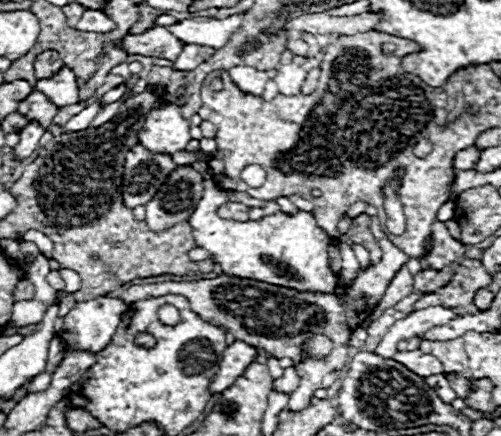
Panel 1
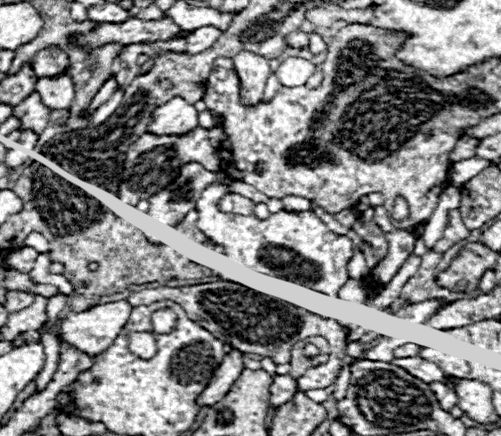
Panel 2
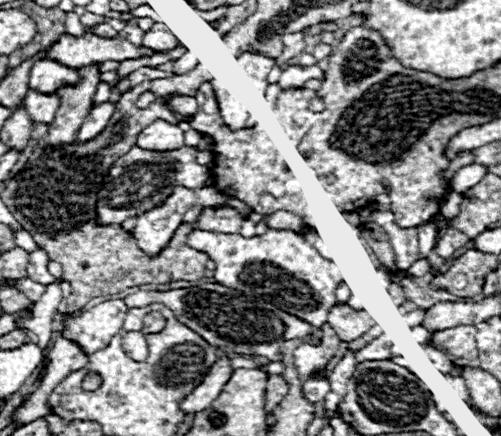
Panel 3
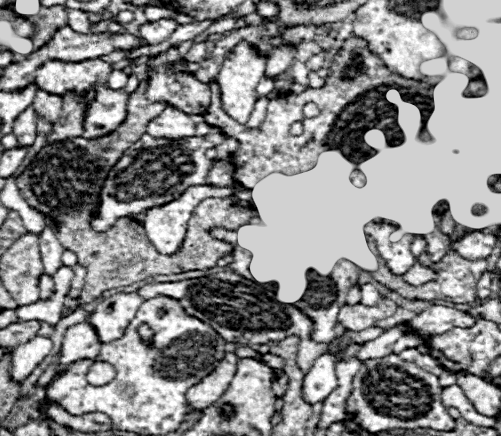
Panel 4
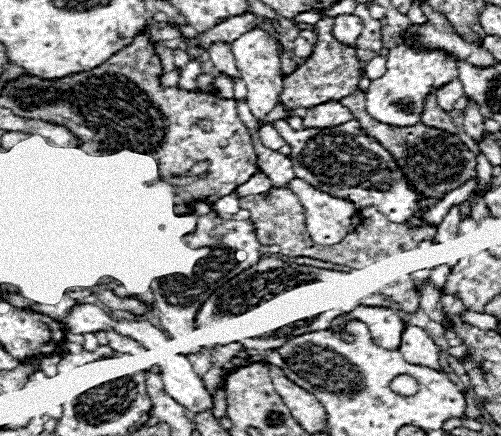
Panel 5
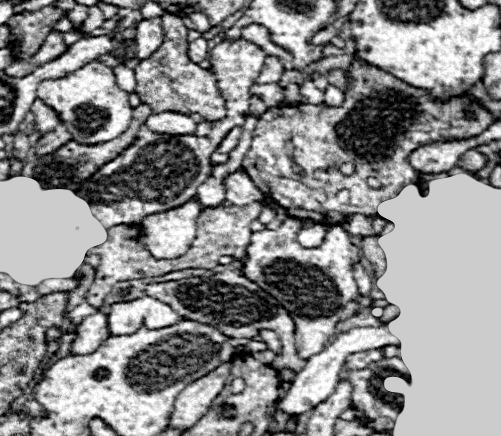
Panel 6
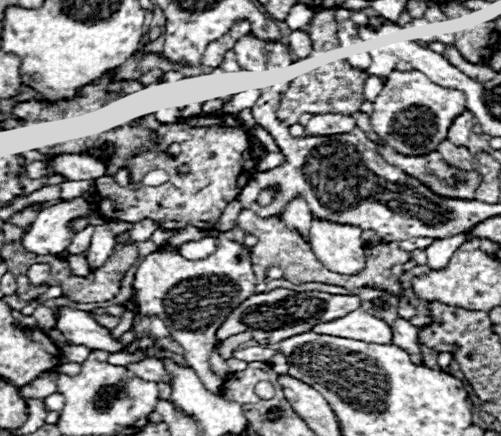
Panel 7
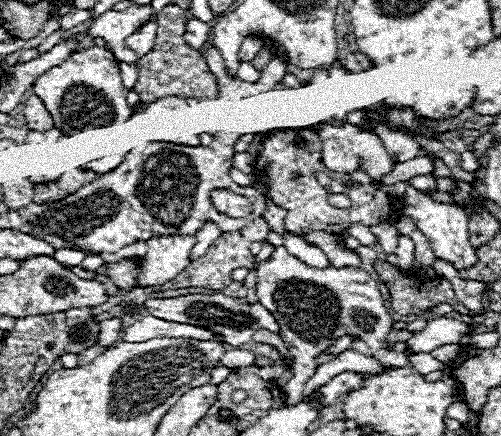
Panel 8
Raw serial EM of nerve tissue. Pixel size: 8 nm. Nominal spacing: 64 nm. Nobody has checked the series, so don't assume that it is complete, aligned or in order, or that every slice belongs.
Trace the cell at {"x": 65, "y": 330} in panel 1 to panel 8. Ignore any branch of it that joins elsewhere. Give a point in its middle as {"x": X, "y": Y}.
{"x": 150, "y": 327}

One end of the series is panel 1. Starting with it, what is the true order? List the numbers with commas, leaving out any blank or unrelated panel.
1, 2, 3, 4, 5, 6, 7, 8

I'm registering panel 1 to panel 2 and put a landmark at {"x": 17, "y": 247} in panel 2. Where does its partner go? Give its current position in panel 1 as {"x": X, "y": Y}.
{"x": 20, "y": 240}

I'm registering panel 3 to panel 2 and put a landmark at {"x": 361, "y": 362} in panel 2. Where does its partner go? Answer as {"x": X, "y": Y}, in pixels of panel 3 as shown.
{"x": 359, "y": 361}

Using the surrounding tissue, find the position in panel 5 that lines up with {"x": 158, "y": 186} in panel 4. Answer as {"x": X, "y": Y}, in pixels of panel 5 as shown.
{"x": 338, "y": 174}

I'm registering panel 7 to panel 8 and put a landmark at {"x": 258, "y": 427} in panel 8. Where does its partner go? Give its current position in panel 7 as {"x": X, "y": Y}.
{"x": 246, "y": 419}

